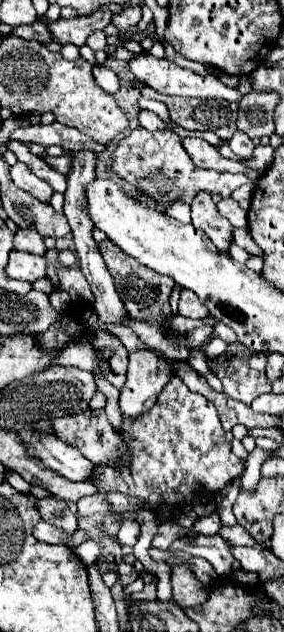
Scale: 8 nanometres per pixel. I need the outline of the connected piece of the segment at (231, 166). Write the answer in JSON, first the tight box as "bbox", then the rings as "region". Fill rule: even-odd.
{"bbox":[182,138,263,177],"region":[[[184,138],[182,146],[184,146],[184,150],[188,152],[188,156],[192,158],[192,162],[198,168],[212,168],[212,170],[220,170],[220,172],[244,173],[248,177],[260,177],[263,173],[262,171],[248,168],[236,160],[222,158],[218,148],[208,144],[202,138]]]}

